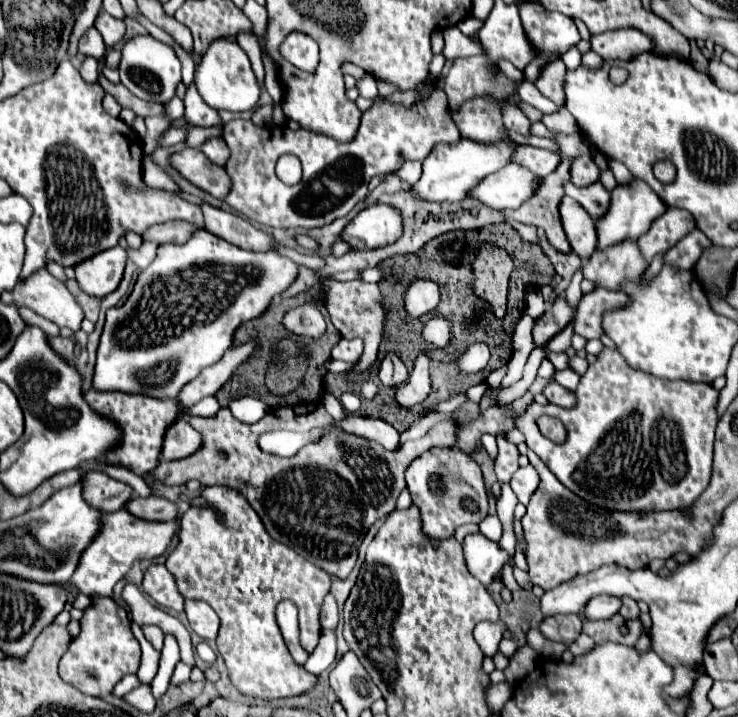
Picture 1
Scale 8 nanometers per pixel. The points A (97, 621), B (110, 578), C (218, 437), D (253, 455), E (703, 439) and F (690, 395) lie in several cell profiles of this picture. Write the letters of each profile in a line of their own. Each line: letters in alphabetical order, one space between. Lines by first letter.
A
B
C D
E F

